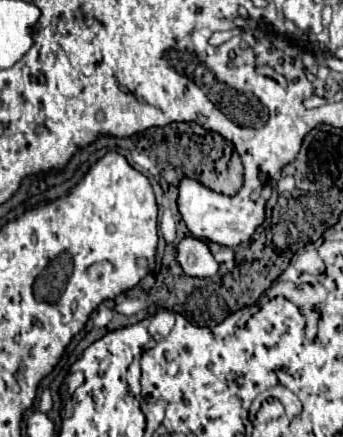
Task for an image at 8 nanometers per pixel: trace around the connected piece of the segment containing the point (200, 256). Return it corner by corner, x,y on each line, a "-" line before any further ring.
188,236
178,244
178,262
188,276
198,278
210,278
220,268
208,244
194,236

